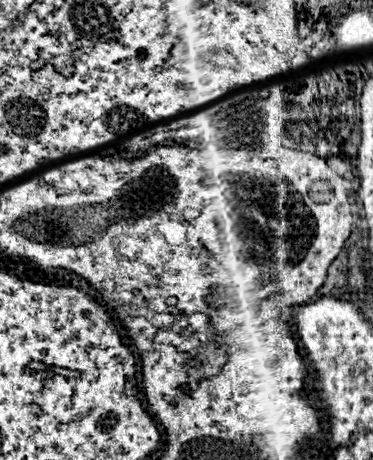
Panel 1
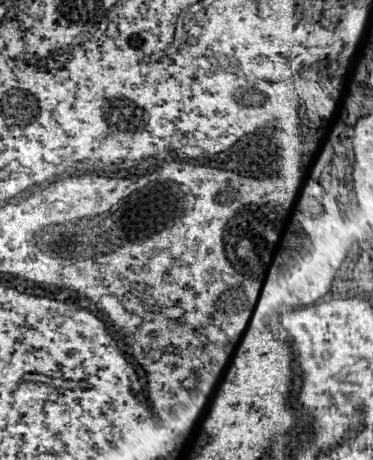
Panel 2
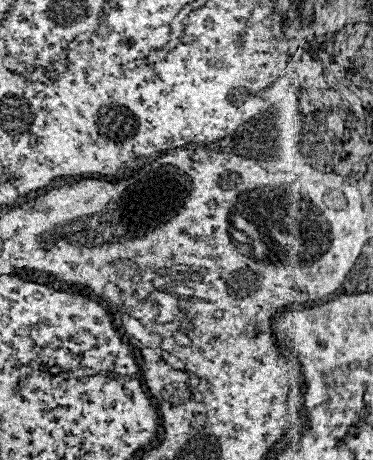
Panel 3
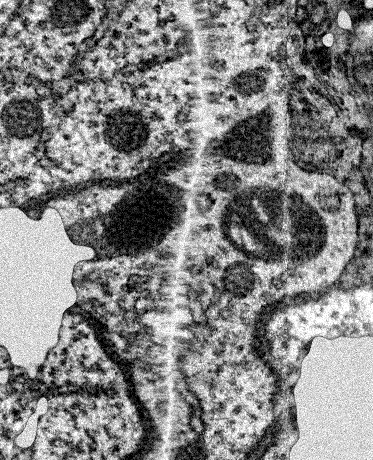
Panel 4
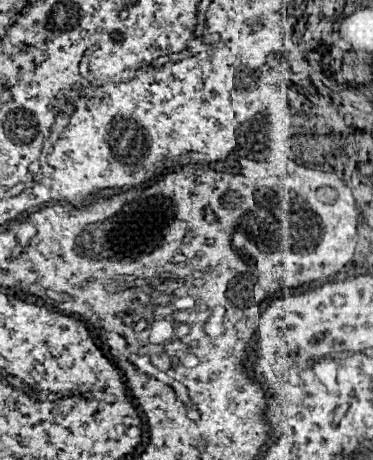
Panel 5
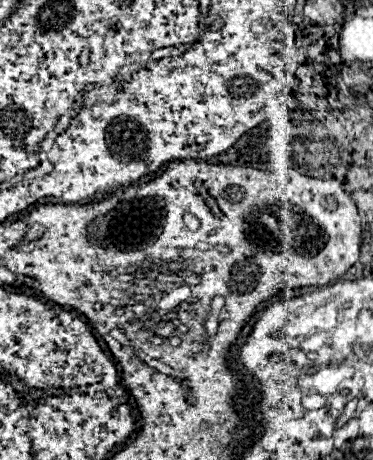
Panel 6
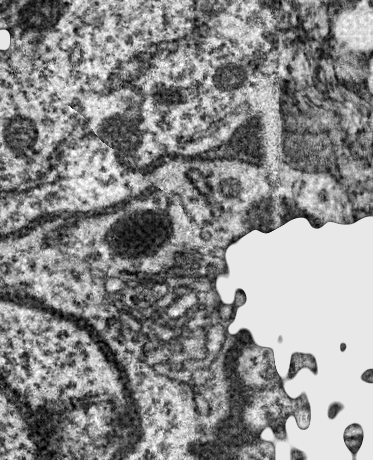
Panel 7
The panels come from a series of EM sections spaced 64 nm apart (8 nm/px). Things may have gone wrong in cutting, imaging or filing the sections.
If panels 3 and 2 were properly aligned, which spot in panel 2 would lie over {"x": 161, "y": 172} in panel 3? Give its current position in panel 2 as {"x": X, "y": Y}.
{"x": 158, "y": 187}

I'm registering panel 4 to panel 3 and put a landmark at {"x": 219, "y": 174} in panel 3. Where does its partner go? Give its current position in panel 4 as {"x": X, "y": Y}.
{"x": 210, "y": 175}

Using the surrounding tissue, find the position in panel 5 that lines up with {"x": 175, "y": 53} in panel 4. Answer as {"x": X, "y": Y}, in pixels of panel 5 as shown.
{"x": 176, "y": 56}

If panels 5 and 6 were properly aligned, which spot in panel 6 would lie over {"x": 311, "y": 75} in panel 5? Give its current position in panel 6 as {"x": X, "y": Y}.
{"x": 312, "y": 84}

